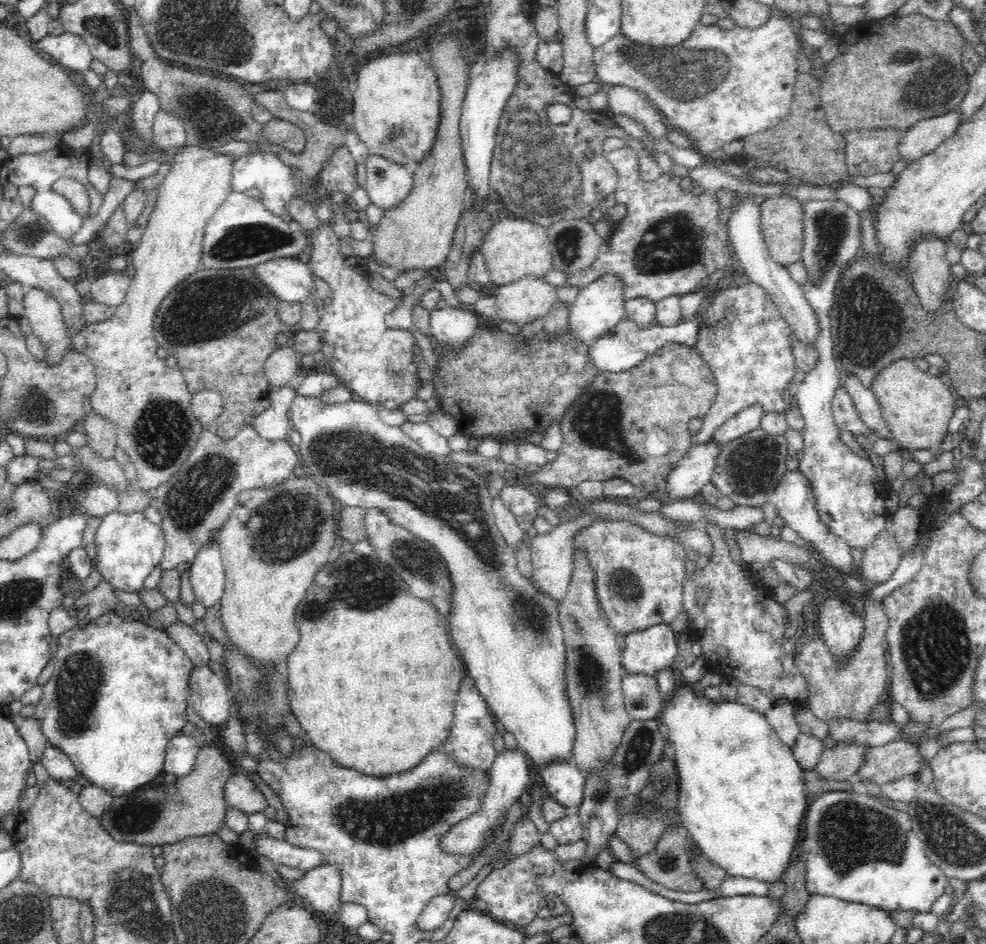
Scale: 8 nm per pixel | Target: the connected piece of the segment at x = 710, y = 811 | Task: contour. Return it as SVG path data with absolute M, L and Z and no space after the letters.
M678 682L661 716L678 769L680 792L676 808L681 822L692 833L704 859L724 868L726 875L770 884L783 880L793 860L794 848L799 848L800 824L811 801L805 791L804 769L793 755L792 747L782 743L765 714L735 699L700 698L693 688Z

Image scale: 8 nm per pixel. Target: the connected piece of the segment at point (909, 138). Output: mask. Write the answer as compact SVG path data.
M958 108L942 116L922 119L902 132L897 154L902 160L915 161L931 153L939 144L956 134L961 125Z

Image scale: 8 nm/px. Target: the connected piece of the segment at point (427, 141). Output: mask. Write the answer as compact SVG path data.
M418 50L414 52L400 52L400 54L390 54L390 56L380 56L380 58L372 58L368 64L364 64L362 68L356 70L356 85L352 89L353 93L353 108L352 113L354 116L353 130L357 132L360 140L365 144L369 150L370 155L378 155L385 159L391 160L392 162L406 166L408 162L422 162L428 154L432 151L432 146L436 142L436 136L438 136L438 128L440 126L440 114L441 114L441 92L440 85L438 84L438 77L436 76L435 70L430 68L430 64L426 64L418 54Z

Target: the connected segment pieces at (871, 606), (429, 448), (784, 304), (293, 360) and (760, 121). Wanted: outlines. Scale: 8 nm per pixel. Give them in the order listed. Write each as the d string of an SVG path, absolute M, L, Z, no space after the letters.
M882 600L864 601L864 634L860 644L856 644L856 651L844 664L838 663L836 657L831 657L825 640L821 636L811 638L804 646L804 650L795 656L795 666L808 679L808 706L813 714L827 724L832 719L846 717L855 721L866 722L869 712L880 702L886 686L890 684L886 671L885 632L889 621L885 614Z
M406 421L400 428L428 454L443 458L451 452L452 447L448 439L436 433L428 423Z
M745 199L740 203L736 203L736 210L732 211L731 217L727 222L729 238L734 248L735 261L739 262L742 272L746 273L750 280L758 286L764 288L769 294L770 300L776 305L781 312L781 316L785 318L789 324L789 328L794 332L796 337L808 345L813 347L815 338L819 336L819 326L817 318L808 307L807 300L803 298L803 291L800 285L792 280L790 273L780 264L773 262L769 258L767 247L764 246L763 236L761 236L759 224L759 206L754 200Z
M292 342L278 347L270 354L264 368L270 391L274 390L274 387L290 385L300 372L300 357L298 351L292 347Z
M786 14L784 17L770 16L769 19L760 28L752 29L734 27L732 30L724 30L717 25L701 26L701 24L698 24L692 35L682 45L672 46L672 48L649 48L649 46L636 45L636 43L628 41L620 32L606 44L593 47L593 64L595 64L596 73L603 84L603 88L609 85L627 86L628 88L646 93L650 99L656 102L656 106L659 106L662 117L669 120L668 128L678 128L678 130L688 135L693 147L700 152L701 156L707 159L714 150L722 148L725 144L732 142L732 140L743 139L745 136L776 126L788 114L795 90L796 75L799 73L796 64L796 54L799 52L800 38L792 30L792 22L796 23L795 14L790 14L790 18Z

